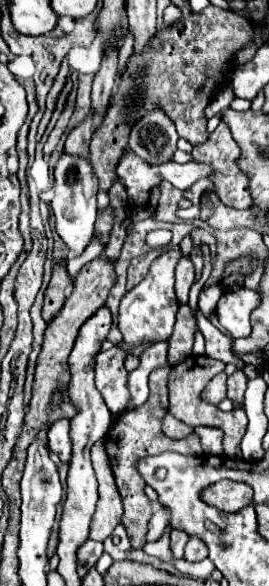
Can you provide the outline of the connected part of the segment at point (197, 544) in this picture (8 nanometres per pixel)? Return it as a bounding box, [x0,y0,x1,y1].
[185,536,207,562]

